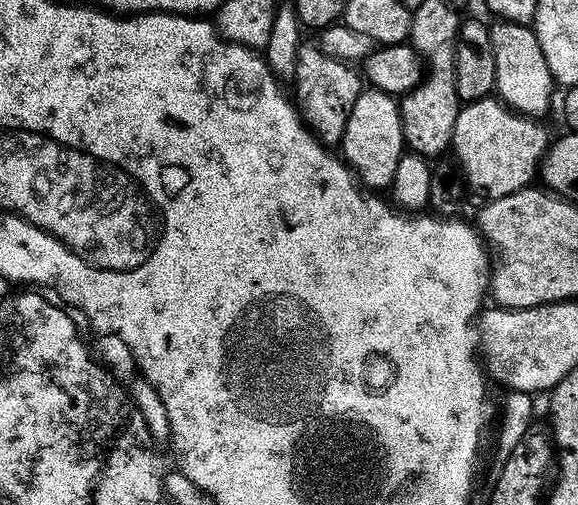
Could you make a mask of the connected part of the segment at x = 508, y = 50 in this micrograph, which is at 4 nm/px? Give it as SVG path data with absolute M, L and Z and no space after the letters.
M494 20L489 25L491 51L495 51L495 93L508 108L529 119L541 119L549 109L555 82L543 59L543 47L539 47L537 34L529 25L514 21Z

